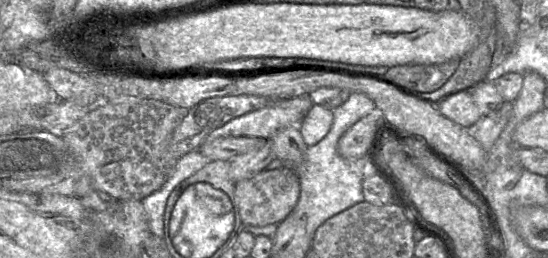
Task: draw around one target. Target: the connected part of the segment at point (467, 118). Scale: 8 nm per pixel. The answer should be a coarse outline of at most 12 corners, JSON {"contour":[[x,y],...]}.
{"contour":[[468,90],[443,98],[436,107],[464,128],[482,117]]}

